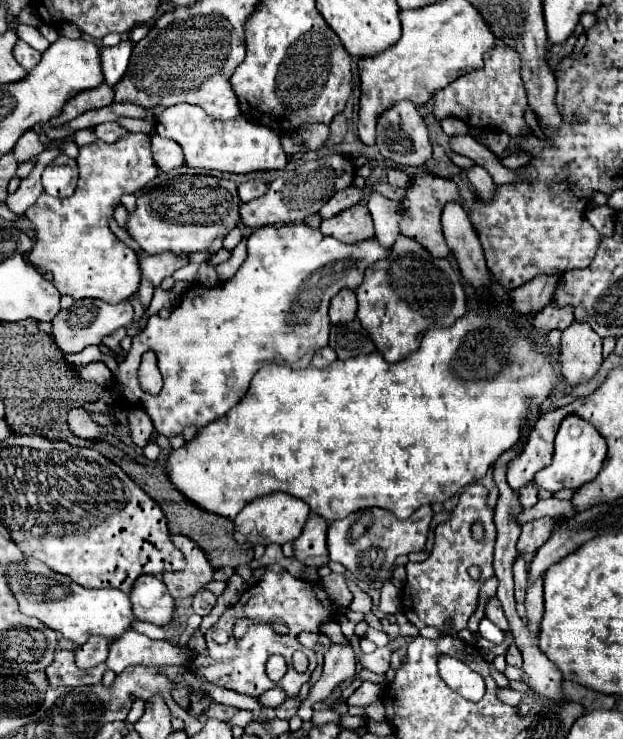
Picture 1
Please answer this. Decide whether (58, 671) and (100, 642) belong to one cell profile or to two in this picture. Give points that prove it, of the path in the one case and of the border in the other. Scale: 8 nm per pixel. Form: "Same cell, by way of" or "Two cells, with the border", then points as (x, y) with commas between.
Two cells, with the border (74, 652), (76, 665), (81, 670), (88, 670), (92, 667), (96, 667)

